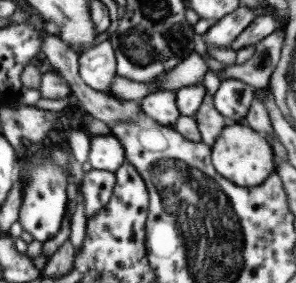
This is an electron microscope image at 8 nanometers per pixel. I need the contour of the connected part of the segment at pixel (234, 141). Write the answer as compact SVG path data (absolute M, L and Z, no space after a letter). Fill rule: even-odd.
M228 122L212 145L210 161L221 176L234 185L253 188L262 185L267 177L275 173L271 142L263 133L255 132L249 125Z

